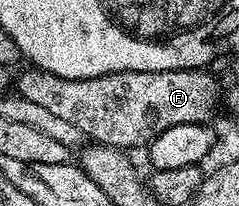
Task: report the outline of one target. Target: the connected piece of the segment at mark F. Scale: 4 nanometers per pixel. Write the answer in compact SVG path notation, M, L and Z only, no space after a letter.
M26 67L22 74L16 77L17 96L45 107L56 119L65 119L73 123L83 138L100 145L111 145L123 151L131 151L137 145L149 146L168 127L176 127L180 123L206 123L211 119L214 108L220 105L220 85L212 74L200 69L173 69L172 71L120 71L100 75L92 79L64 79L60 75L52 75L43 69Z

